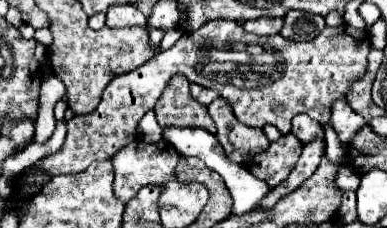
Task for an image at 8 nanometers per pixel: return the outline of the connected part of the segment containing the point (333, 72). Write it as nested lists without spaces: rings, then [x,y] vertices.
[[[210,20],[208,24],[198,28],[196,32],[182,34],[182,38],[170,50],[158,52],[154,58],[150,58],[140,68],[136,68],[128,74],[116,76],[106,86],[102,100],[94,112],[74,116],[72,120],[66,122],[68,134],[66,134],[64,146],[60,148],[60,152],[48,156],[42,166],[48,174],[56,176],[56,174],[82,172],[94,160],[110,160],[110,156],[114,156],[120,148],[124,148],[126,144],[136,140],[136,126],[138,126],[140,118],[146,114],[146,110],[150,110],[158,102],[160,94],[164,92],[164,88],[168,86],[168,82],[174,74],[184,74],[190,82],[218,90],[220,96],[230,100],[230,106],[234,108],[234,114],[242,124],[248,124],[254,128],[262,128],[264,124],[274,124],[282,134],[288,134],[292,116],[298,112],[304,112],[324,126],[330,122],[332,104],[340,98],[346,98],[350,86],[366,74],[368,52],[370,52],[368,34],[362,30],[356,30],[348,24],[340,24],[338,28],[326,26],[314,40],[294,42],[294,40],[284,40],[280,34],[276,34],[276,36],[248,34],[242,30],[242,26],[238,22]]]

